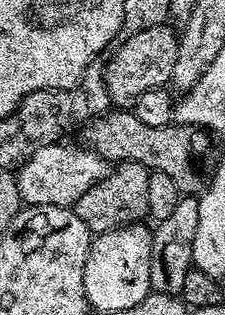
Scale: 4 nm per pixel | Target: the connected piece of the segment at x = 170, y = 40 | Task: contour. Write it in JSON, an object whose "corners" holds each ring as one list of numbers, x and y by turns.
{"corners":[[170,24,144,28,123,37,113,50,114,55,104,62,104,81,108,84,108,96,115,107,130,108,136,100,140,100,140,96,152,92,152,88,163,88,169,83,172,68,176,65,178,34]]}

